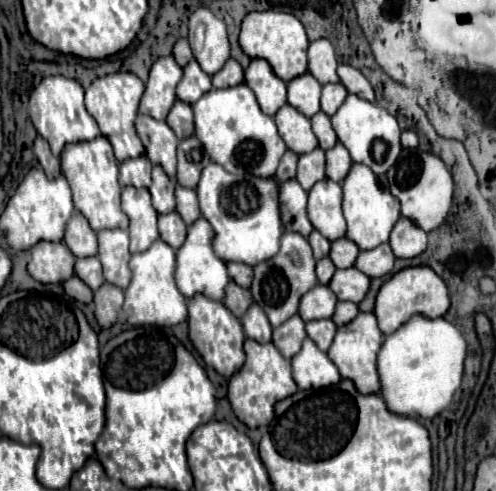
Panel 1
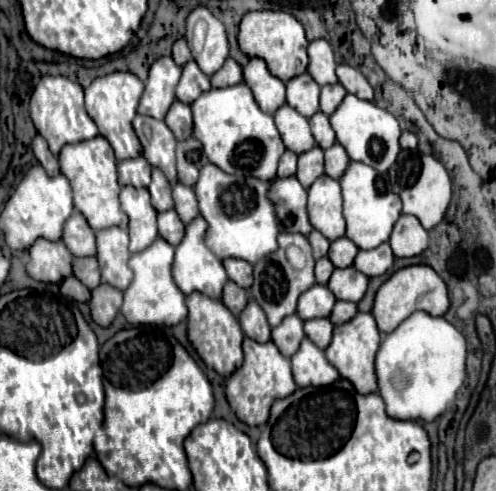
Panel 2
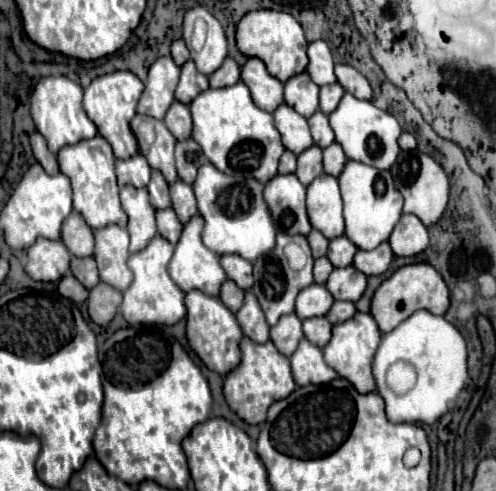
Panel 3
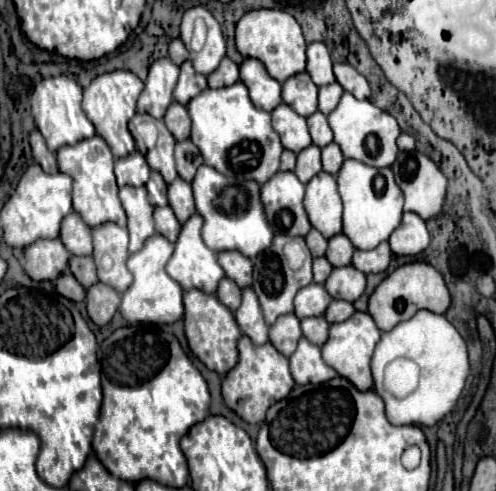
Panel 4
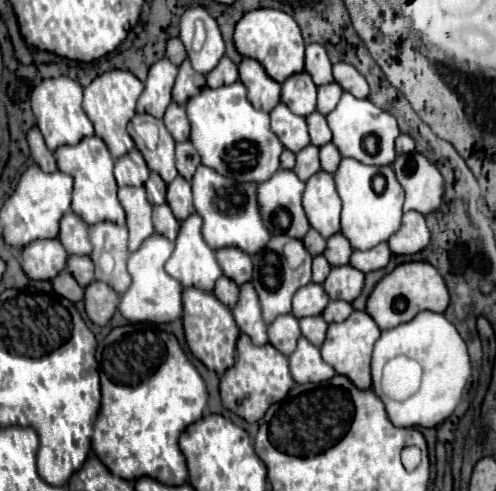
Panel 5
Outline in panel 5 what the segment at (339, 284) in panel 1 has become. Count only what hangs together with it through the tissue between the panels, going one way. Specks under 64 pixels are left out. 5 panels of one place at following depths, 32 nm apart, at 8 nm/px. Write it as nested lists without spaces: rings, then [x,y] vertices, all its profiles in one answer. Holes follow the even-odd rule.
[[[350,264],[332,268],[324,282],[324,290],[328,292],[330,298],[346,302],[354,302],[360,296],[362,288],[364,288],[364,274],[352,268]]]

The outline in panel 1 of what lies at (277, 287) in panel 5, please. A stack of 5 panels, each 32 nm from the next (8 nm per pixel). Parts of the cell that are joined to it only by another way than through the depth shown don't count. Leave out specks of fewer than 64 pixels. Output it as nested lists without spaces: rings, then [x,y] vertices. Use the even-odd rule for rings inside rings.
[[[284,232],[282,240],[280,240],[280,252],[274,258],[254,266],[254,280],[252,280],[250,292],[256,300],[256,304],[266,312],[266,316],[274,328],[280,326],[284,320],[298,314],[300,298],[318,284],[314,268],[316,268],[316,260],[312,256],[312,248],[308,244],[308,240],[294,232]],[[294,254],[298,256],[300,264],[294,262]]]

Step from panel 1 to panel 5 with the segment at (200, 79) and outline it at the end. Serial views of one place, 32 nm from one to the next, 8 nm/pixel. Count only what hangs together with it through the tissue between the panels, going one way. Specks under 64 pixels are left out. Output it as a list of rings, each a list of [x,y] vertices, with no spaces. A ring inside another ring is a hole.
[[[184,60],[180,64],[180,74],[176,78],[174,90],[172,90],[172,98],[178,104],[186,104],[192,96],[196,96],[202,88],[206,86],[206,78],[204,74],[198,74],[192,66],[190,60]]]

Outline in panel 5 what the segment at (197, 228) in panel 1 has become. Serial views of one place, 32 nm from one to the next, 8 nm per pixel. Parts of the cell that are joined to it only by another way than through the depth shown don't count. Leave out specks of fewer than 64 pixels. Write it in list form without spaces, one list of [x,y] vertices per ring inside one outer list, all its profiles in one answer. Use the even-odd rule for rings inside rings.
[[[192,214],[182,222],[174,252],[166,262],[166,272],[184,288],[194,286],[212,292],[216,280],[222,276],[222,268],[216,262],[216,252],[204,242],[200,228],[202,220],[198,214]]]

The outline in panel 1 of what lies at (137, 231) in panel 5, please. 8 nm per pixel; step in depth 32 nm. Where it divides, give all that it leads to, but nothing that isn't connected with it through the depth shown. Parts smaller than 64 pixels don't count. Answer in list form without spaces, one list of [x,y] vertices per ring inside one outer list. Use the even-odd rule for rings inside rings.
[[[126,186],[122,190],[122,210],[130,218],[130,252],[144,252],[158,238],[158,212],[152,206],[148,188]]]

